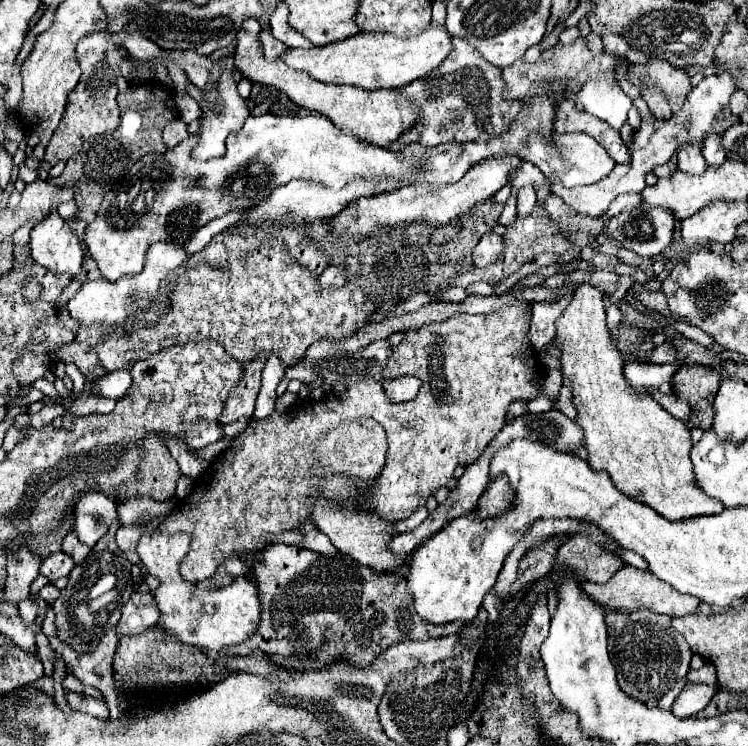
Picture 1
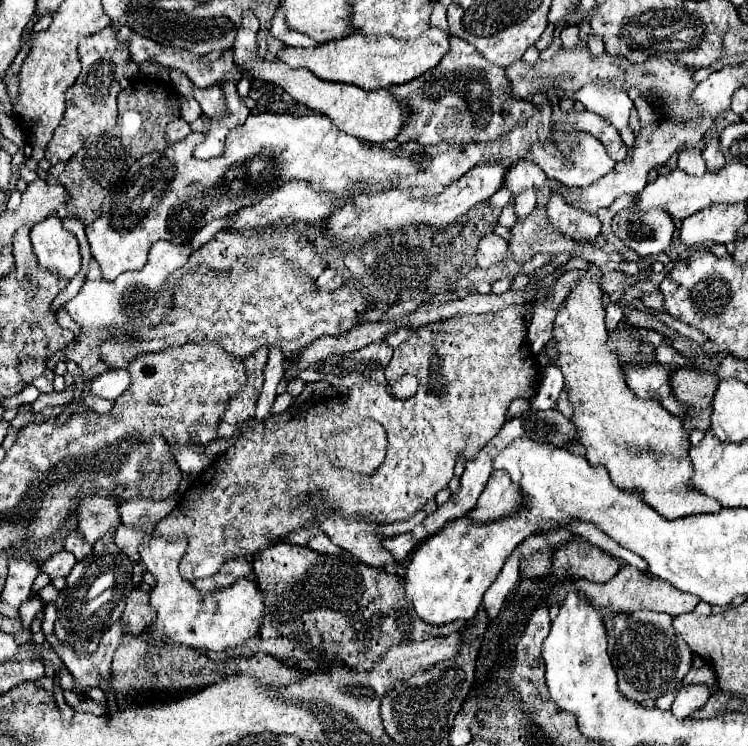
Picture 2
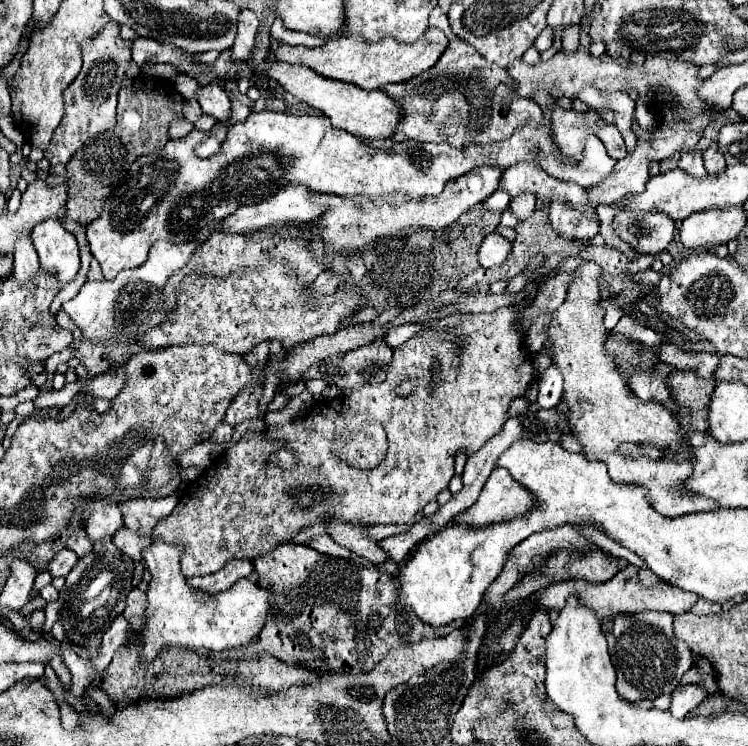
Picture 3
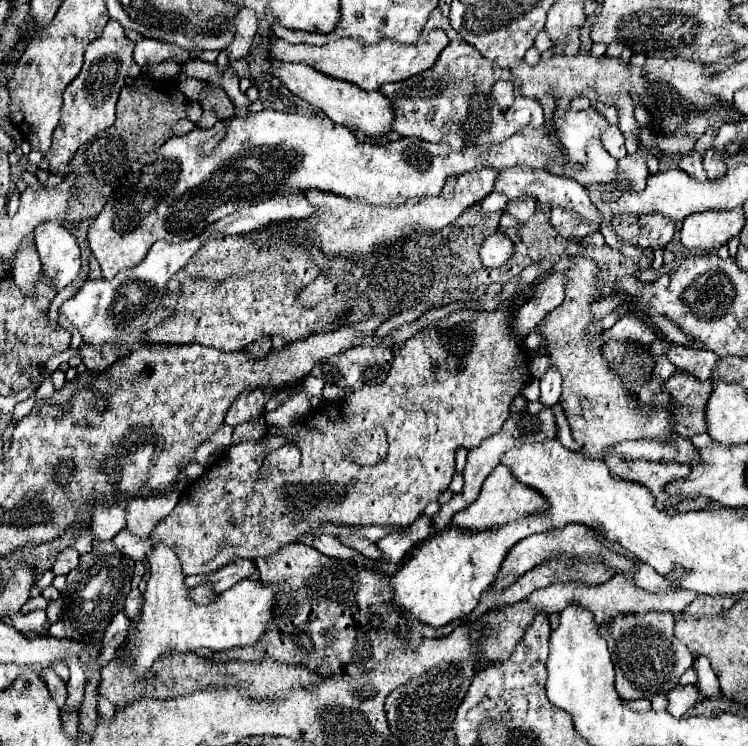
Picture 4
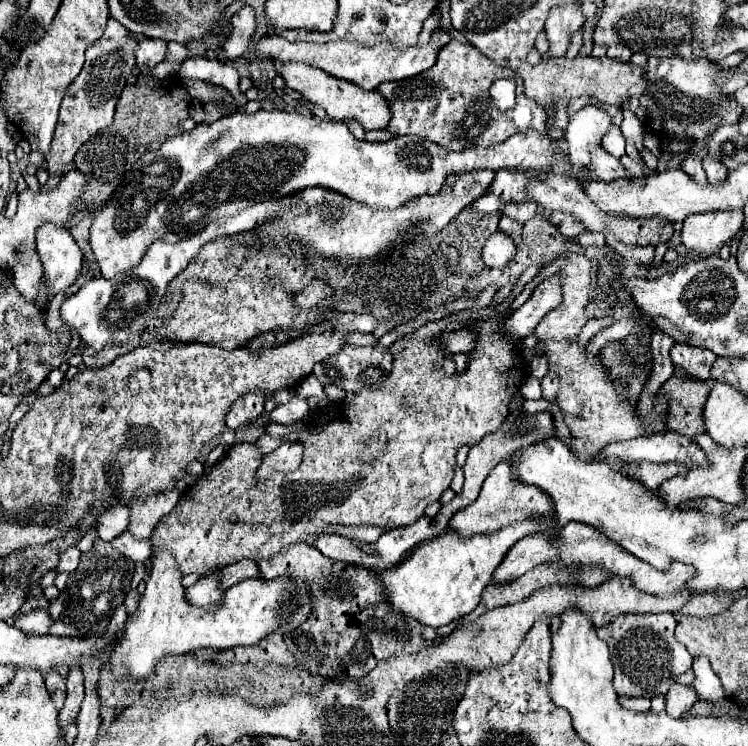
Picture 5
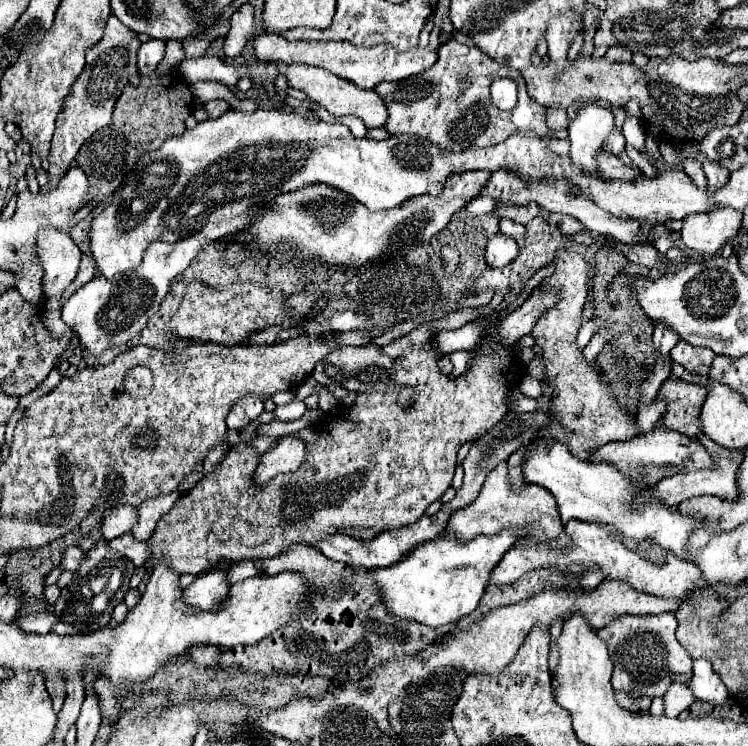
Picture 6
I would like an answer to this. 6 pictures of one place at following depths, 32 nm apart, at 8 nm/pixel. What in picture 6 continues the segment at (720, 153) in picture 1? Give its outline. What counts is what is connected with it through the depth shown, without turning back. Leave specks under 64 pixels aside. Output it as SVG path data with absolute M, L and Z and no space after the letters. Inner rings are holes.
M704 160L702 168L704 168L704 174L708 178L708 190L710 192L716 192L718 188L722 188L726 184L726 180L730 178L730 172L726 168L722 168L718 162Z

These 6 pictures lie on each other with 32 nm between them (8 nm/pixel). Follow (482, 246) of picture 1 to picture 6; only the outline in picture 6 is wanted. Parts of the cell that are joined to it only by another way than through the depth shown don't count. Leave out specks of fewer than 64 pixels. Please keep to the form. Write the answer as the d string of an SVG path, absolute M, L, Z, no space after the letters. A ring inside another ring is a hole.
M498 232L494 238L488 240L486 262L492 268L504 268L504 266L508 266L516 258L516 254L518 254L518 244L510 236Z

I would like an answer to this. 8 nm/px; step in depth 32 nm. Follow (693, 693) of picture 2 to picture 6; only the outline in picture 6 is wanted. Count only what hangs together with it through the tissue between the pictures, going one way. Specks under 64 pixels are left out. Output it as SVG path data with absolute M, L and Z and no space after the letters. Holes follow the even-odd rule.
M672 682L672 686L664 694L664 714L676 718L680 712L688 710L692 702L694 702L694 694L690 692L690 688L686 684Z

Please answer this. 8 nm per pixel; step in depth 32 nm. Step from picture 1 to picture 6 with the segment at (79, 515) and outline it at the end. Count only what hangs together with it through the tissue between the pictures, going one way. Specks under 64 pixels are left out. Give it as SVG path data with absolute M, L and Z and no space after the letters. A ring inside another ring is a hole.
M118 506L112 510L110 516L102 520L102 530L104 530L104 540L118 538L122 534L128 534L132 526L138 520L138 512L132 506Z

